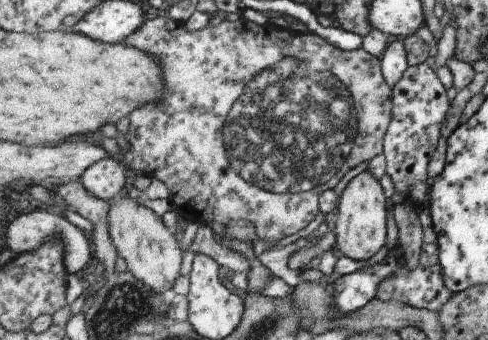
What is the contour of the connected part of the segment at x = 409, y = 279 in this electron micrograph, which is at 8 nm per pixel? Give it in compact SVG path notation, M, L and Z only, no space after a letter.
M406 263L392 277L384 279L378 285L376 297L378 301L400 301L402 305L410 305L414 309L428 309L438 313L440 307L452 297L450 289L444 285L440 265L436 263L430 269L422 269L420 265L414 271L408 271Z

